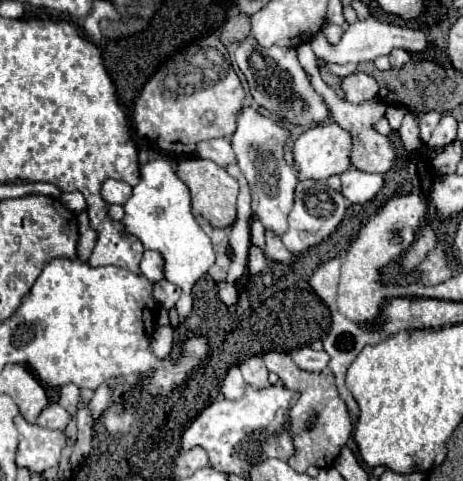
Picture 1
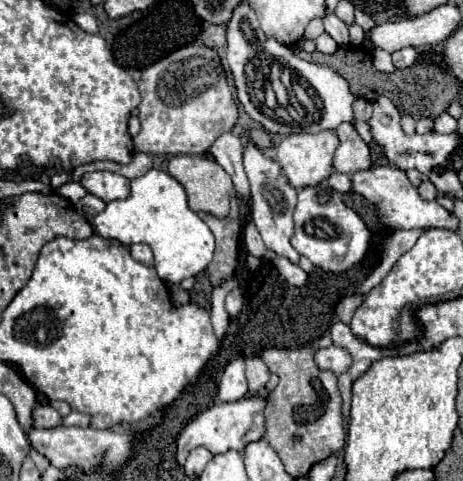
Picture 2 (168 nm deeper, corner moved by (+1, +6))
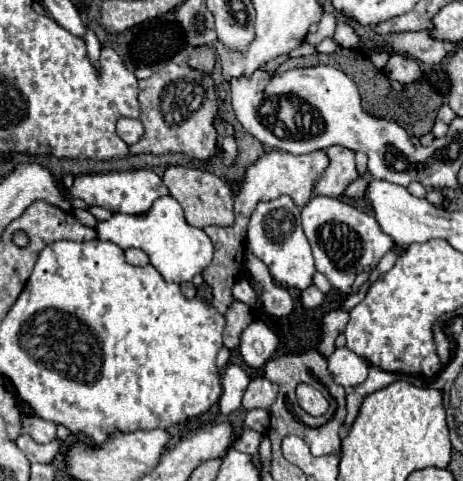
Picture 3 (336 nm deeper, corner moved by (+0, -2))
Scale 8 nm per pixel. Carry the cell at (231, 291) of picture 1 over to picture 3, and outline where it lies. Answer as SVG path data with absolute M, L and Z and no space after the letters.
M234 300L232 306L226 312L226 328L224 328L224 346L228 350L234 350L238 346L238 336L246 324L252 320L252 308Z

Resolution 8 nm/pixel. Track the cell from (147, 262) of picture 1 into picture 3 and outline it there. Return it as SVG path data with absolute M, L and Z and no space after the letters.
M128 248L128 250L126 250L126 262L132 264L132 266L146 266L150 260L148 260L148 256L146 256L142 250L138 250L138 248Z

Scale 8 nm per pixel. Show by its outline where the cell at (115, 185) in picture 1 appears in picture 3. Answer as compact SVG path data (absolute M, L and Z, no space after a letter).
M128 170L128 172L106 172L106 174L80 174L74 178L70 188L74 198L84 200L88 206L100 206L114 214L144 214L152 208L156 198L168 196L168 188L162 178L152 170Z

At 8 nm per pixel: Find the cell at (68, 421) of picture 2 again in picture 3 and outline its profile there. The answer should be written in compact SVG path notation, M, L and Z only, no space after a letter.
M20 434L18 440L16 440L16 444L18 444L18 448L26 454L26 458L28 458L30 462L40 462L40 464L52 462L54 456L56 456L56 452L58 452L58 448L60 448L60 442L58 442L58 440L54 440L54 442L50 442L50 444L36 444L36 442L30 440L30 436L26 436L26 434Z

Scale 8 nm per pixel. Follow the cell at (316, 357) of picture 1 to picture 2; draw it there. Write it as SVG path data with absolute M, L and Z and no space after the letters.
M329 346L329 348L317 348L315 356L313 356L317 368L321 370L331 370L335 374L341 374L349 368L351 364L351 356L349 352L345 352L343 348L337 346Z

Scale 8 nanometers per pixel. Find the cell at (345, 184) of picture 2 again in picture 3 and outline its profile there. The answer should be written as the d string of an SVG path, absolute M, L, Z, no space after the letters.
M358 178L358 180L354 180L348 188L346 188L346 196L348 198L360 198L360 196L364 196L366 194L366 188L368 188L368 180L366 178Z

